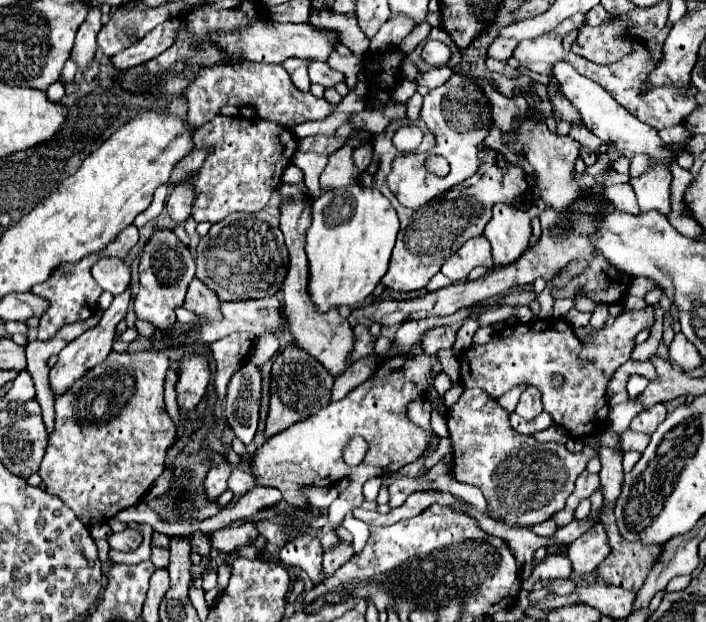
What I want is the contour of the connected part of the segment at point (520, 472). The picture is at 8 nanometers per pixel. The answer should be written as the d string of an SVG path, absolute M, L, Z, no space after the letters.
M480 388L464 390L458 402L448 410L446 424L452 440L452 478L462 484L470 484L482 490L488 508L486 514L494 520L502 520L508 526L520 526L530 528L534 524L550 520L560 508L564 508L566 498L572 494L574 480L578 474L586 468L586 462L592 456L598 456L596 450L586 448L584 454L564 454L564 444L546 442L540 444L532 436L520 436L510 426L509 413L492 398L488 392Z

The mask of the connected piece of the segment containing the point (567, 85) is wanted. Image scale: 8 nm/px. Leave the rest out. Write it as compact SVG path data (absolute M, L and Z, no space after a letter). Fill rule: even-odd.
M560 60L552 66L552 74L560 84L560 90L564 94L564 98L578 110L582 124L594 134L598 136L604 144L614 146L618 150L628 150L628 152L642 152L650 158L648 168L642 176L632 178L630 186L634 188L640 212L650 212L656 210L664 216L670 214L670 182L672 182L672 172L670 172L670 164L676 160L678 150L672 150L668 144L664 144L658 136L658 130L654 130L652 126L640 122L636 116L632 116L626 108L622 108L600 84L596 84L590 78L580 76L574 66L566 60Z

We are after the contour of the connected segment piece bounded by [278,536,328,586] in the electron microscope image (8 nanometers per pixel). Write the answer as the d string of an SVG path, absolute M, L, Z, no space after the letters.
M298 536L296 540L288 542L278 552L278 558L284 564L292 564L292 566L302 568L308 574L308 578L312 580L312 584L318 586L318 584L326 582L326 578L328 578L322 572L322 554L324 554L324 550L322 550L318 538Z

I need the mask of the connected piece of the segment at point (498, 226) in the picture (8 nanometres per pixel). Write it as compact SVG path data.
M541 199L534 200L525 212L512 208L510 204L492 206L492 218L484 228L484 236L492 244L494 266L512 264L512 260L524 252L532 236L531 220L538 217L545 206Z

